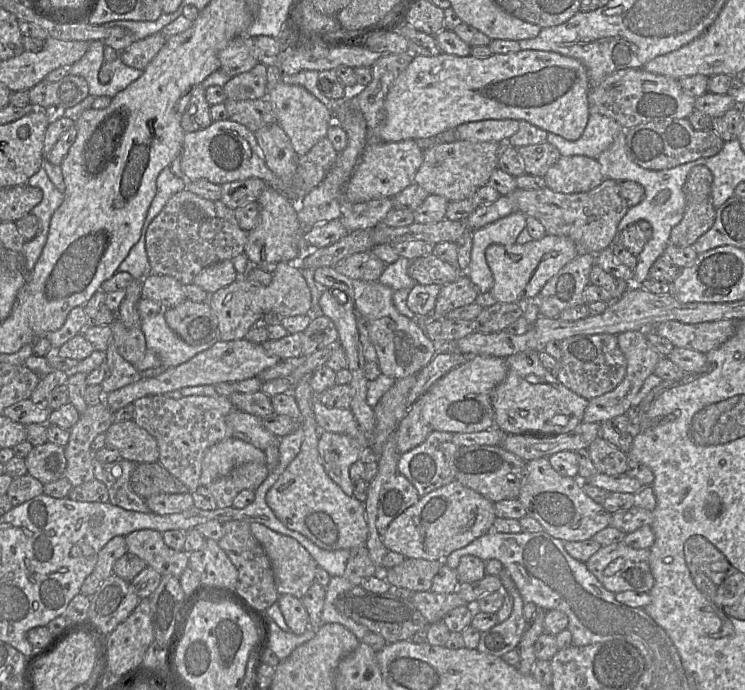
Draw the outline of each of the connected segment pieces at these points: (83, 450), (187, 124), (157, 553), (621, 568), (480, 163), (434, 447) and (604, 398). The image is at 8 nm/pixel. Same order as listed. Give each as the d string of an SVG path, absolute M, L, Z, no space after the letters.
M104 401L95 406L88 406L78 422L69 430L63 476L73 487L95 479L92 442L97 435L106 433L114 422L113 414Z
M196 85L184 94L177 103L177 112L184 132L195 132L210 126L213 122L210 107L202 85Z
M142 529L125 536L127 552L143 559L161 576L171 575L179 579L189 567L189 554L167 546L162 533L153 529Z
M623 542L602 546L587 562L588 570L608 591L650 592L654 577L649 549L634 549Z
M468 140L436 142L424 149L423 161L416 172L414 183L428 194L440 195L449 202L468 199L488 183L491 173L497 168L501 145Z
M431 431L423 443L399 455L397 472L405 476L423 497L454 480L454 458L459 448L453 441L453 433Z
M645 331L623 332L617 334L617 340L627 361L625 377L621 383L610 392L589 400L583 416L583 422L585 423L603 423L628 411L633 406L633 400L642 388L644 381L654 373L657 363L662 358L648 342Z

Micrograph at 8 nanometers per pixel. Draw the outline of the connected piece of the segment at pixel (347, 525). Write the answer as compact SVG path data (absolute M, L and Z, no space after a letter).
M310 376L297 382L291 392L300 410L304 437L297 456L267 492L266 503L288 529L304 535L321 549L336 551L364 546L368 537L364 504L354 496L348 496L329 477L321 463L318 452L320 431L313 412L314 393Z

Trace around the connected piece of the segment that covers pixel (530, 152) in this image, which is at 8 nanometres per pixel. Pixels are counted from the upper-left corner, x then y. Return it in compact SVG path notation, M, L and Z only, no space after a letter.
M548 141L522 146L518 148L518 155L523 163L525 173L533 176L544 176L547 170L561 157L558 149Z

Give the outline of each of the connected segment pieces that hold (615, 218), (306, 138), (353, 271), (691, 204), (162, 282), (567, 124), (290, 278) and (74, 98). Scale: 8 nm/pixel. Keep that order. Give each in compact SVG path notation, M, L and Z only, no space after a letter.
M605 178L596 188L581 193L558 193L547 186L542 189L515 189L508 194L515 211L533 217L545 228L546 234L570 238L578 255L596 255L613 245L618 234L618 225L629 207L619 193L619 183Z
M280 82L269 90L270 101L277 123L289 137L294 151L304 155L322 138L326 137L329 126L333 123L332 111L302 86Z
M371 251L358 252L337 262L334 269L350 279L378 281L386 264Z
M703 165L693 167L684 184L686 208L681 221L673 227L669 244L692 246L714 224L716 208L711 201L713 175Z
M150 274L143 280L142 298L161 304L163 309L175 307L187 299L185 286L168 275Z
M520 50L492 54L487 58L471 55L456 56L440 53L436 56L415 56L391 85L384 102L384 120L380 128L382 142L406 139L433 139L467 122L514 119L530 124L567 140L581 137L588 123L589 78L585 66L577 59L556 52Z
M279 262L270 269L272 281L267 286L239 276L230 285L209 296L209 305L217 319L219 340L244 339L252 325L266 313L274 313L279 317L310 314L311 293L298 264Z
M68 74L56 82L37 84L29 90L30 104L35 109L61 105L66 109L80 103L89 95L88 83L80 76Z

